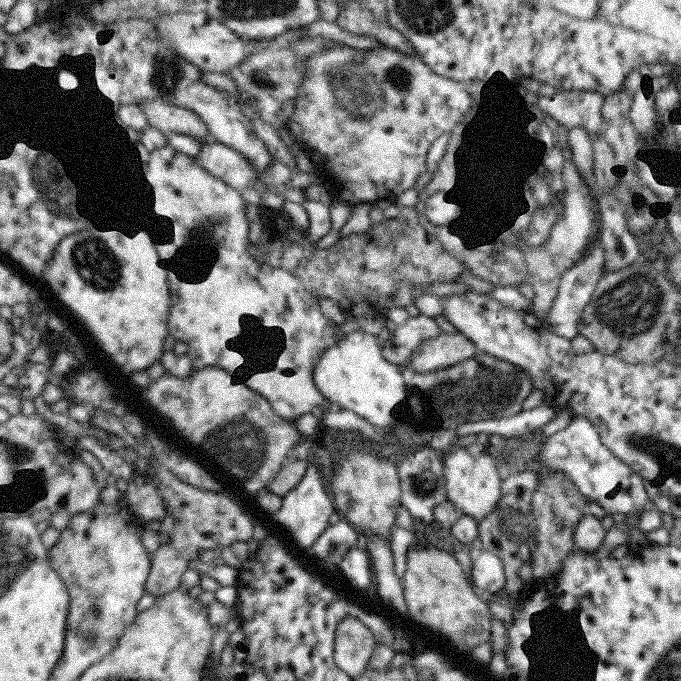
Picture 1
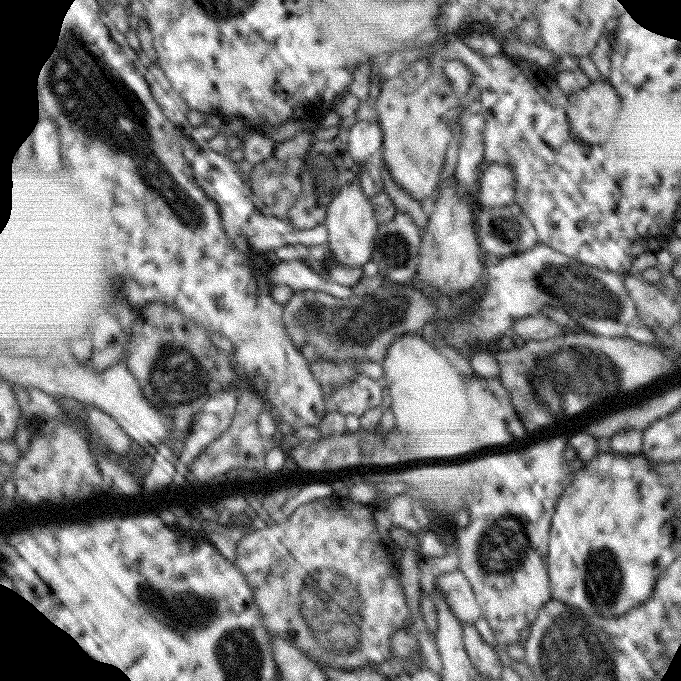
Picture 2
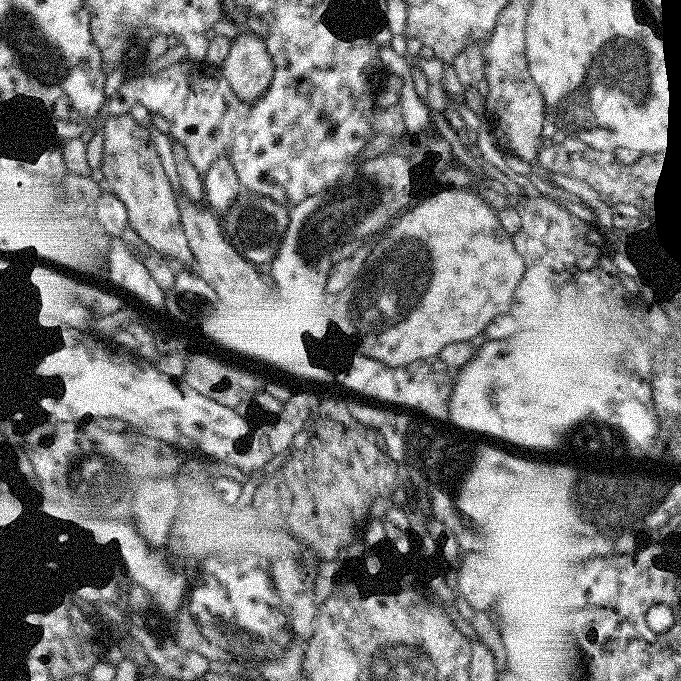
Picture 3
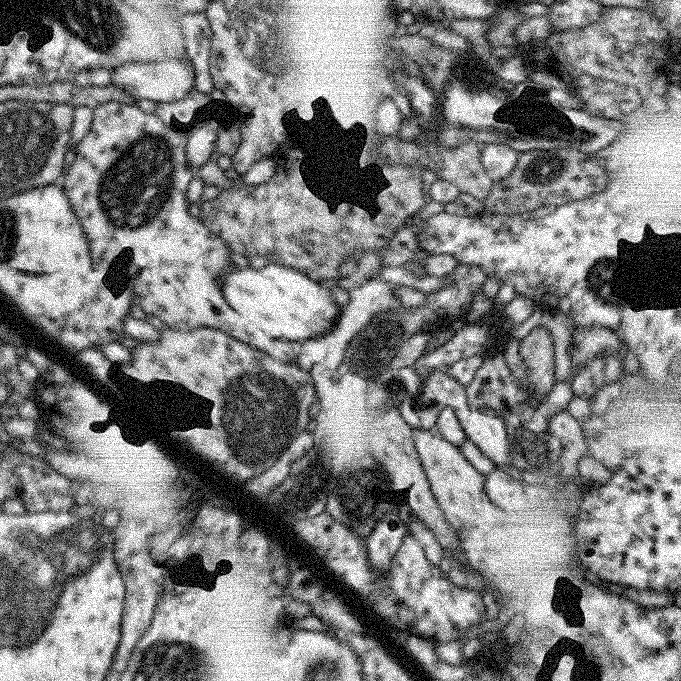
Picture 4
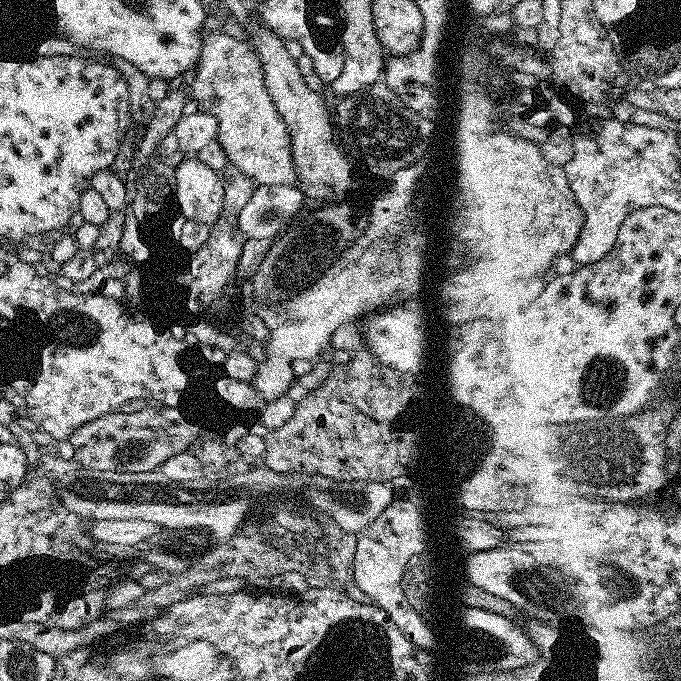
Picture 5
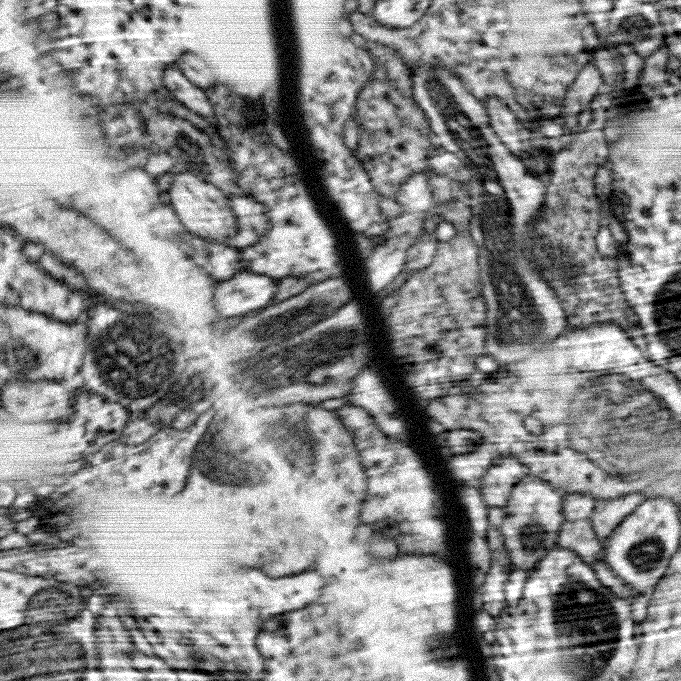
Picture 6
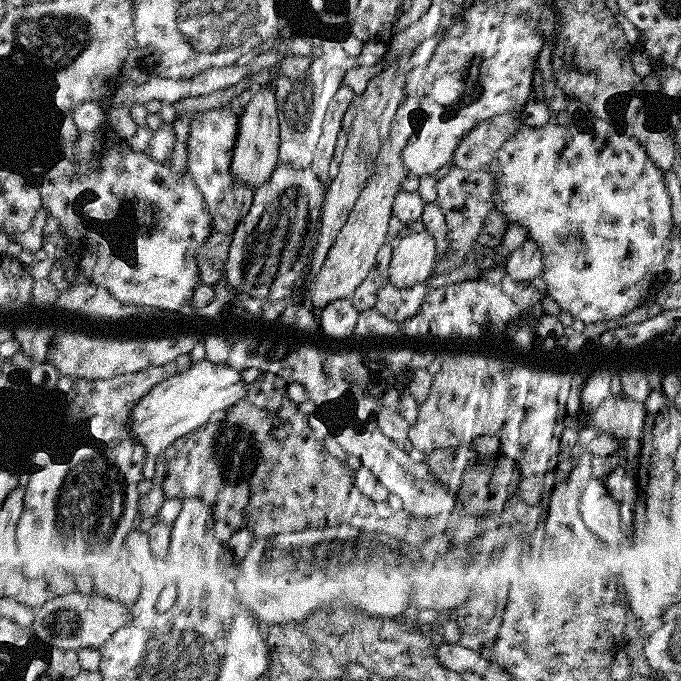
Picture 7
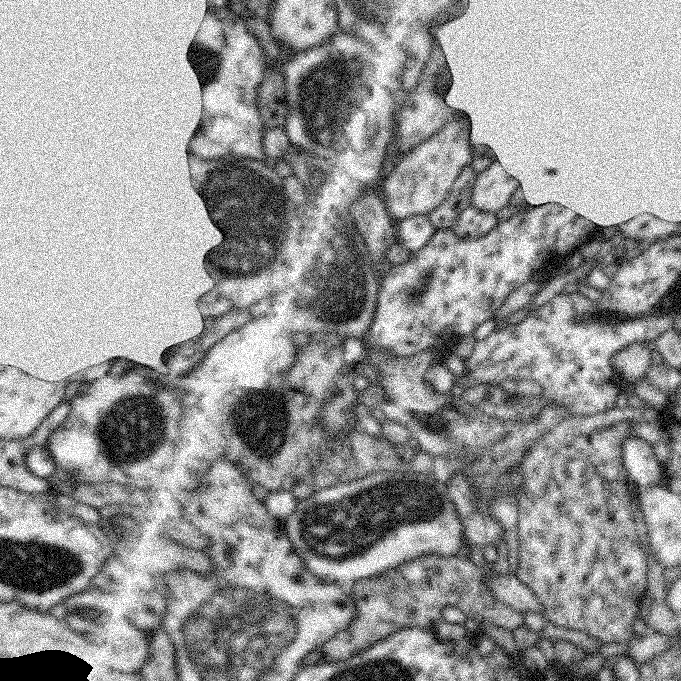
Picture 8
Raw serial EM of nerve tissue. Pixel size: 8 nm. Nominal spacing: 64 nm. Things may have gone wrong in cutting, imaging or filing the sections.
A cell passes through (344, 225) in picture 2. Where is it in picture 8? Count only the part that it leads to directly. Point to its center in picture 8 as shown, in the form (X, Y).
(492, 188)

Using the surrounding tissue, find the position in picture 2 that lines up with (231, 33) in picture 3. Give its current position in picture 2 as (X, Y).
(599, 79)

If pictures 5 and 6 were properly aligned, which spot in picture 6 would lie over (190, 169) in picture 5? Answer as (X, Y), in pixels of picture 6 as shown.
(185, 199)

